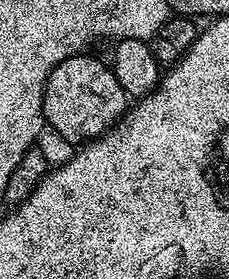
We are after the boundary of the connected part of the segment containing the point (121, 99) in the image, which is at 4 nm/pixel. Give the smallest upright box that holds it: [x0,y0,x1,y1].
[41,52,127,144]

